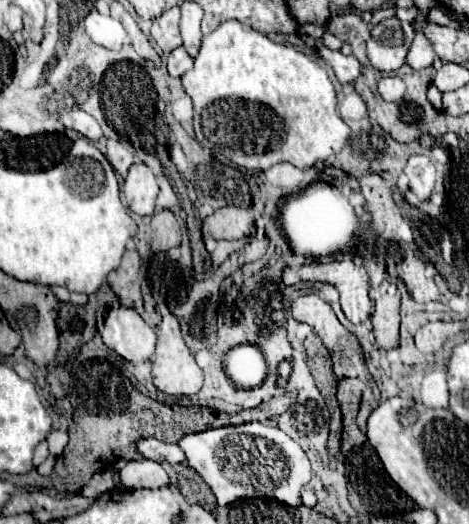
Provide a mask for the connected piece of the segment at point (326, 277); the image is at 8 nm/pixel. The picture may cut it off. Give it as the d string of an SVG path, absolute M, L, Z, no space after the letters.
M353 260L350 261L333 261L333 263L319 263L319 265L301 265L295 269L285 269L285 283L295 285L297 281L321 281L321 283L329 283L335 285L339 295L341 295L341 309L345 313L345 317L351 323L363 323L371 317L373 313L373 303L367 295L369 291L369 283L367 283L367 271L361 265L355 265Z

